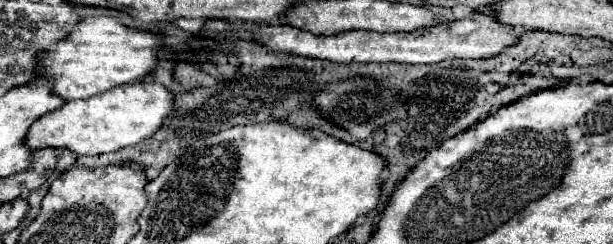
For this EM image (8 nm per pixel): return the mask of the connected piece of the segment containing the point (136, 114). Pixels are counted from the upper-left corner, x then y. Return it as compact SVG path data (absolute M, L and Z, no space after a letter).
M133 82L117 86L107 94L95 98L65 102L59 110L51 110L39 118L27 132L25 146L39 148L67 148L79 156L97 156L133 146L157 132L165 118L173 114L173 98L167 88L157 82Z

